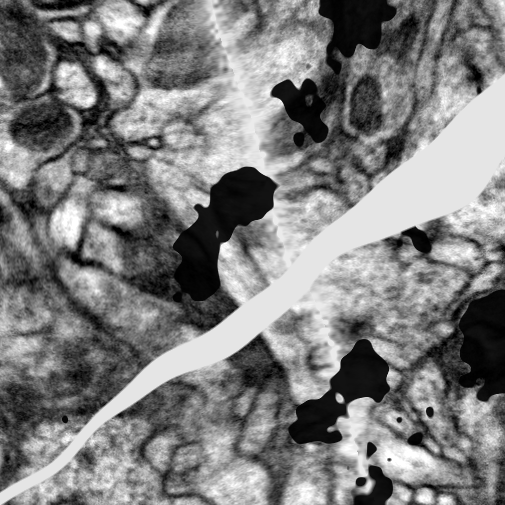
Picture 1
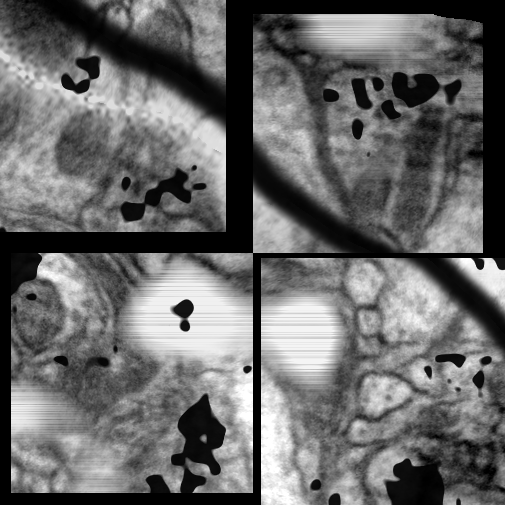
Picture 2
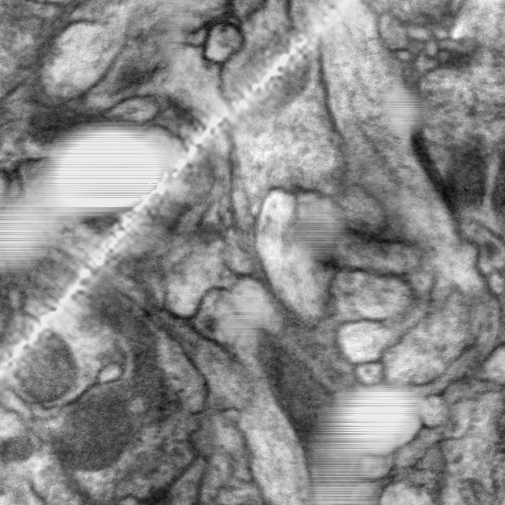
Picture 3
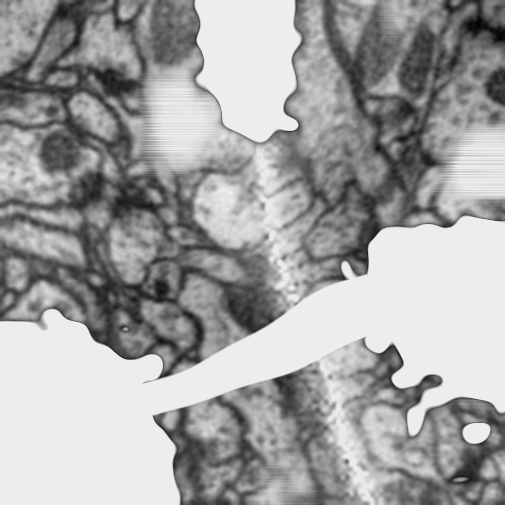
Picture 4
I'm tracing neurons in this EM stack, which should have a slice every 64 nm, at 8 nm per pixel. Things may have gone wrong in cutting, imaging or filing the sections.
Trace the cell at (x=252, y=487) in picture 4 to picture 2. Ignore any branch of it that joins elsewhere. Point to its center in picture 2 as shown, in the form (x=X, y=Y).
(x=239, y=469)

